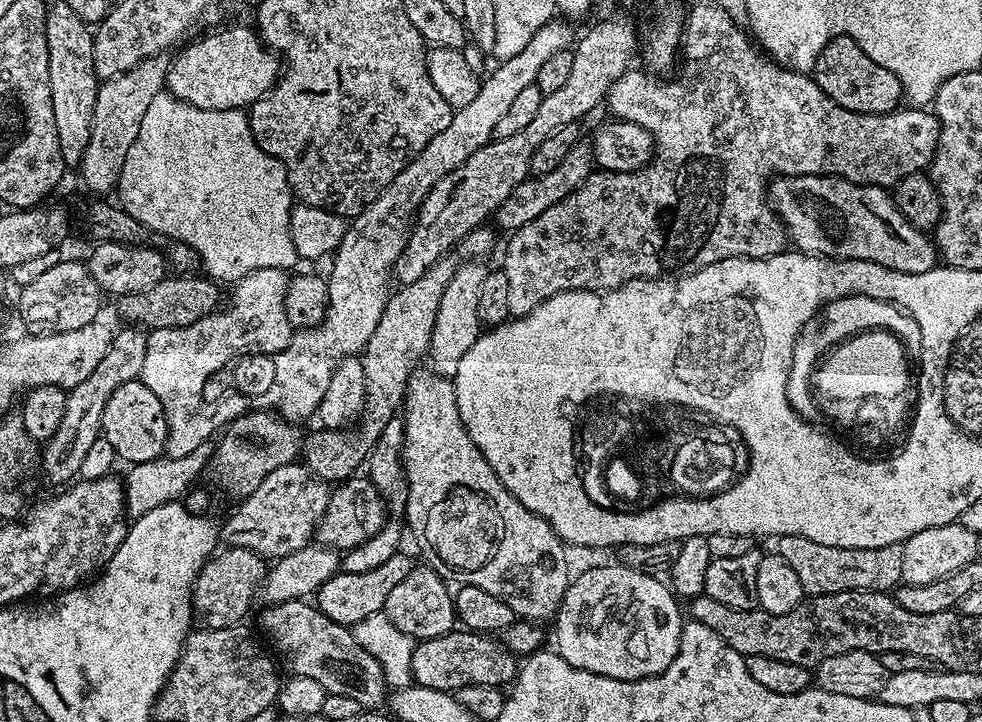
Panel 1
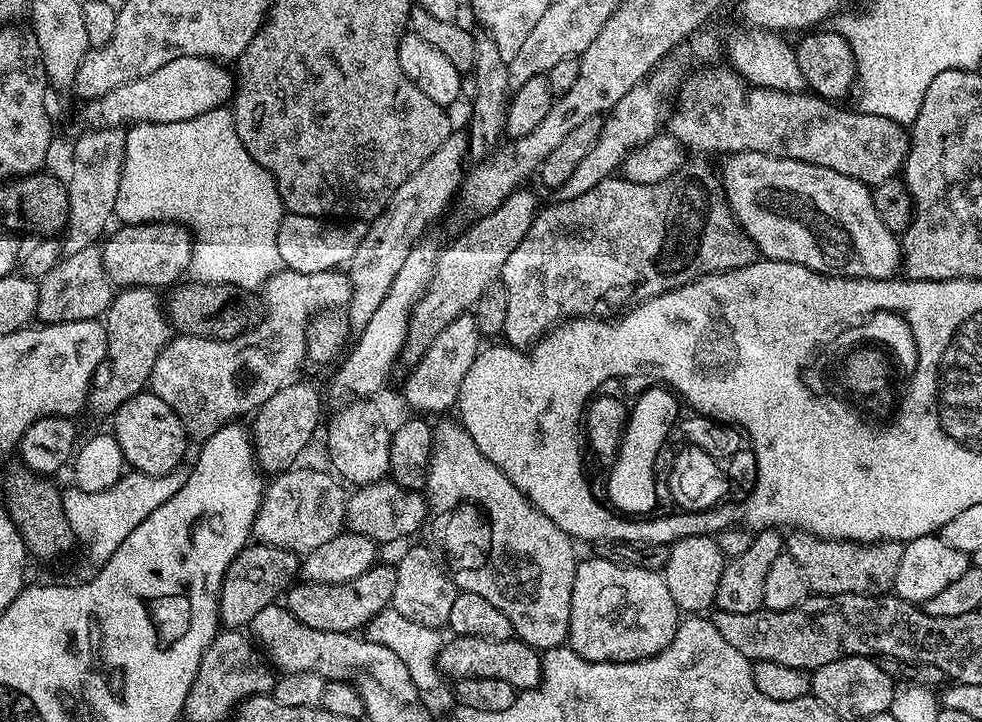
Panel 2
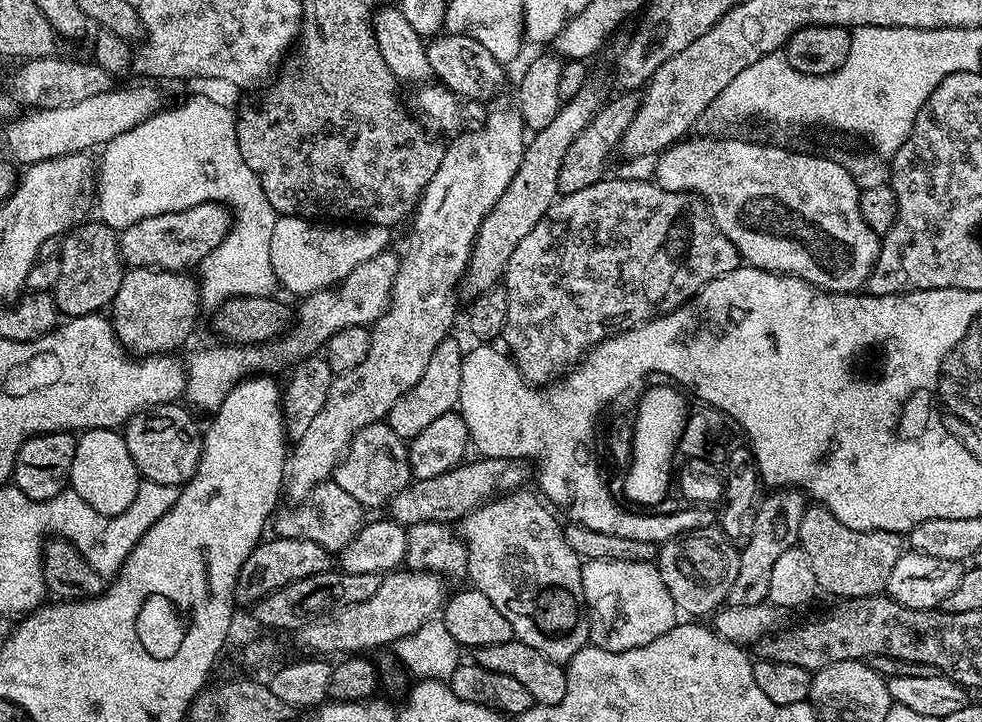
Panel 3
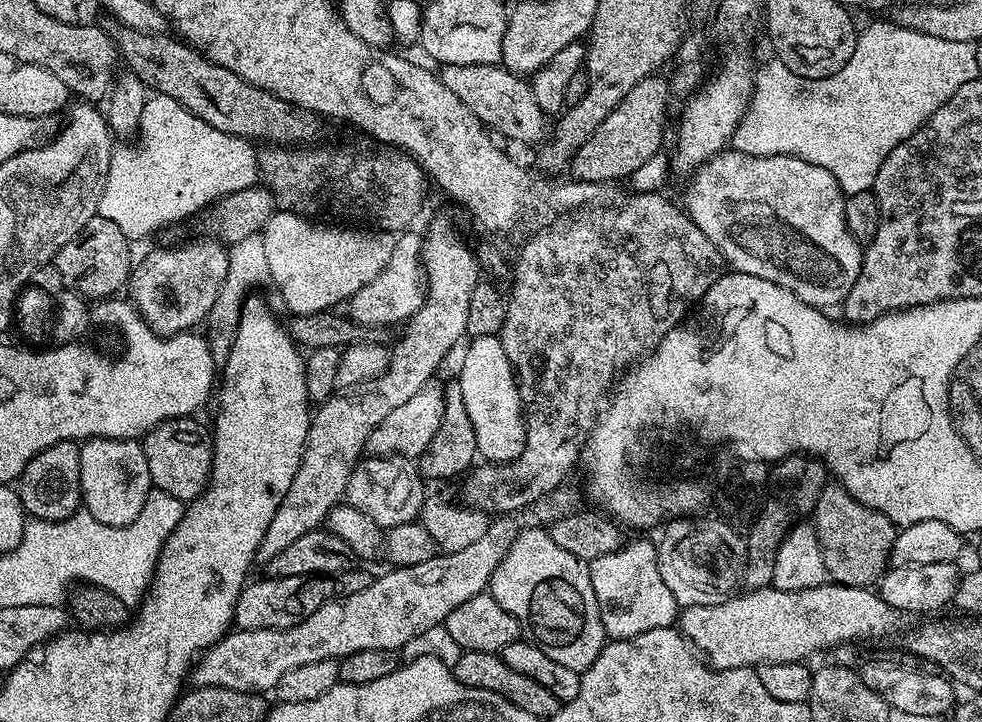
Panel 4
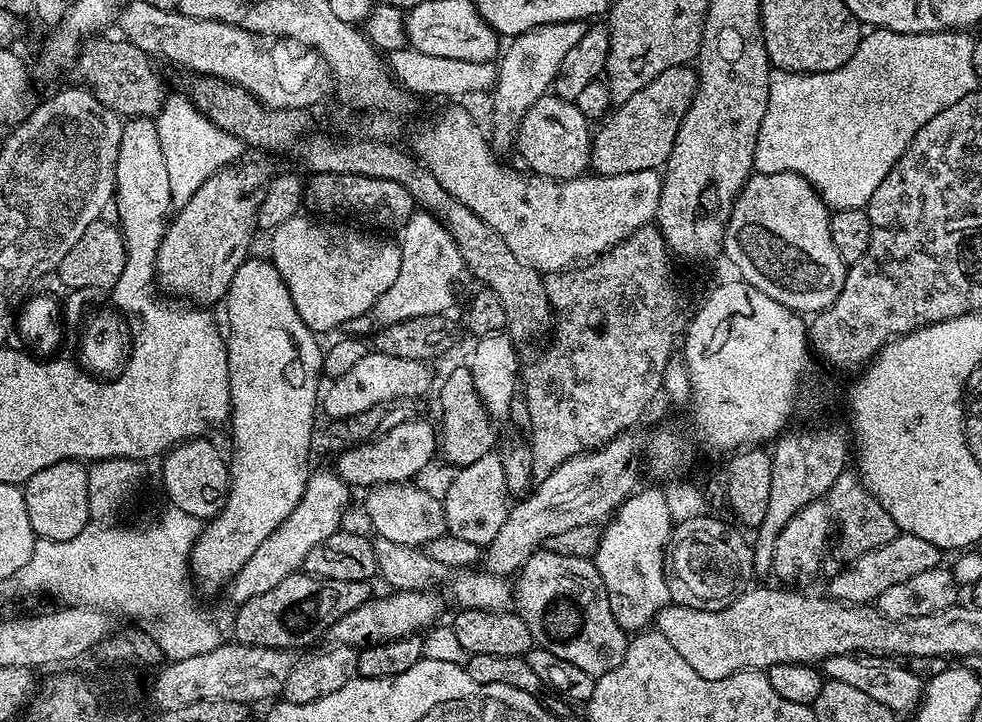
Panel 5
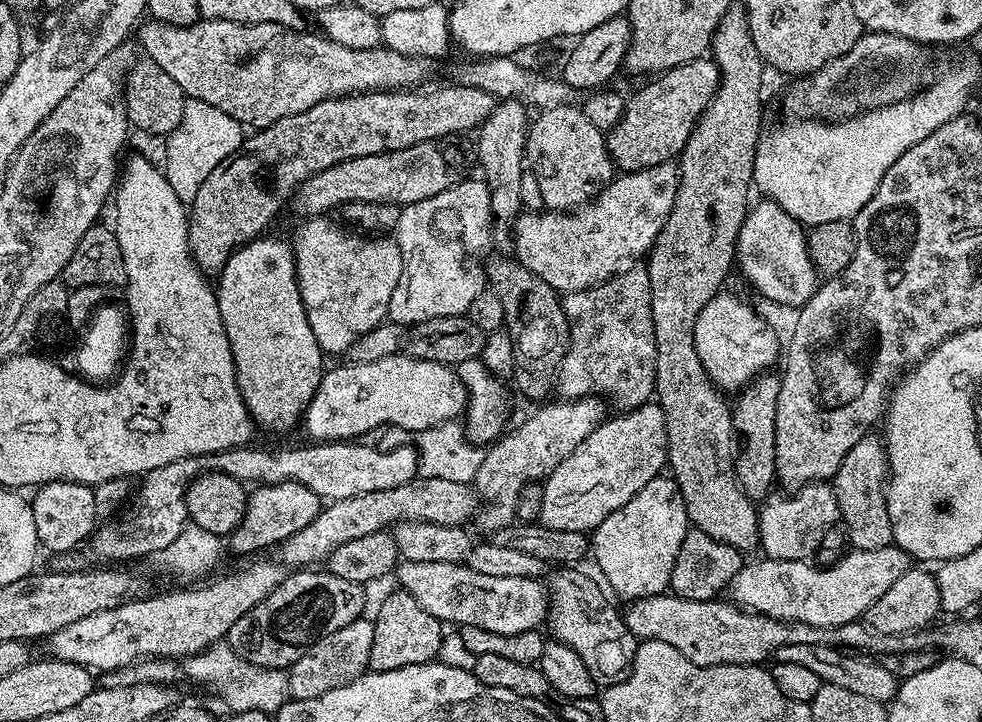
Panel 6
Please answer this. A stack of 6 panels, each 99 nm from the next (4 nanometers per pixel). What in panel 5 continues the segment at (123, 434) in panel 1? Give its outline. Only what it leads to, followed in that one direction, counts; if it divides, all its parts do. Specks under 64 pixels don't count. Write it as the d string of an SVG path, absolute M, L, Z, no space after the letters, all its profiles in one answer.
M208 438L195 440L183 440L180 444L174 444L162 457L164 465L160 468L160 476L164 479L164 492L168 495L167 503L178 510L186 510L186 514L194 514L201 522L207 522L219 514L228 497L229 461L208 441Z

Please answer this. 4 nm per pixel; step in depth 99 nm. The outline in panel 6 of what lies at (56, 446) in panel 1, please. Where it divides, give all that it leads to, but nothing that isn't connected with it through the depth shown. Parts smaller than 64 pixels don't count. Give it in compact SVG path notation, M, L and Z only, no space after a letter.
M463 82L433 92L420 91L424 90L381 90L337 96L310 106L310 110L302 110L302 114L278 118L278 122L253 131L240 149L206 174L190 202L188 248L201 272L219 273L237 248L257 239L307 176L350 158L406 150L406 146L418 142L456 138L452 136L459 132L472 132L498 103L486 90Z

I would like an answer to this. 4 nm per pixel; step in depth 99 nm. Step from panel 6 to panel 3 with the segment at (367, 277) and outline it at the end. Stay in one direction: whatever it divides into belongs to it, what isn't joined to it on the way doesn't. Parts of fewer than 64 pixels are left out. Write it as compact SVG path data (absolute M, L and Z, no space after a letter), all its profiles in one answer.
M282 216L274 226L274 234L270 234L270 266L274 266L276 283L281 289L293 292L296 298L309 296L311 292L320 292L324 288L335 288L354 270L354 266L362 266L370 258L389 247L389 229L382 224L365 224L344 222L340 228L327 228L327 223L304 220L301 216Z

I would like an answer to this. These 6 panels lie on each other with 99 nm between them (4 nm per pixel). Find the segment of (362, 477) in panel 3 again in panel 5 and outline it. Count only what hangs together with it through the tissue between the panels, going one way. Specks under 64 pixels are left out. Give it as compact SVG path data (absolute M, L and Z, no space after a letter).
M399 482L393 484L377 484L367 489L368 497L364 500L364 512L372 523L373 533L382 538L390 538L390 542L402 542L411 548L427 546L434 538L445 535L444 505L439 495L431 496L416 482Z

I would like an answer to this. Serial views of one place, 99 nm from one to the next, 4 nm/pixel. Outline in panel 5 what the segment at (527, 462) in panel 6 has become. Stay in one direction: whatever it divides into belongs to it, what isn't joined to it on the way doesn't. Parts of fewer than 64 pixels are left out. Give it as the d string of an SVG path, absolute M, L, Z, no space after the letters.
M495 451L487 452L478 462L459 469L456 477L442 492L444 505L444 527L451 535L463 538L465 542L474 542L487 546L506 522L510 499L508 500L508 476L504 473L506 464Z

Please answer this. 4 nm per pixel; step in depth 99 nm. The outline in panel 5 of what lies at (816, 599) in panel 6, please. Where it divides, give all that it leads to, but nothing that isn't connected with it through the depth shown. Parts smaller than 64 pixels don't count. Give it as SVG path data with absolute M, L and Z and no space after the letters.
M905 532L898 534L886 546L878 546L866 554L855 557L849 568L844 568L826 589L827 595L834 600L842 600L845 604L872 604L880 597L882 590L894 586L897 582L906 582L906 578L914 578L914 574L922 574L925 570L941 567L941 549L914 534Z

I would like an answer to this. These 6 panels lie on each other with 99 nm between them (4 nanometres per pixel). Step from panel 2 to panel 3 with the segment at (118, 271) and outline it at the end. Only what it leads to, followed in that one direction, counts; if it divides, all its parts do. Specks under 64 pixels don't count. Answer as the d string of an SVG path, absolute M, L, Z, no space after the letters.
M214 202L189 206L186 210L154 214L134 222L119 233L120 259L128 268L158 268L161 272L188 272L195 269L218 247L232 229L234 217L223 204Z

